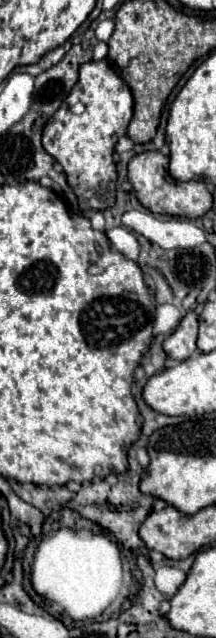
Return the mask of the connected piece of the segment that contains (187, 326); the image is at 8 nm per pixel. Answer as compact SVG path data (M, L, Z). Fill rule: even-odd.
M190 310L182 318L182 322L174 330L174 334L170 338L166 338L164 350L174 360L186 360L198 350L196 340L198 340L198 312Z

